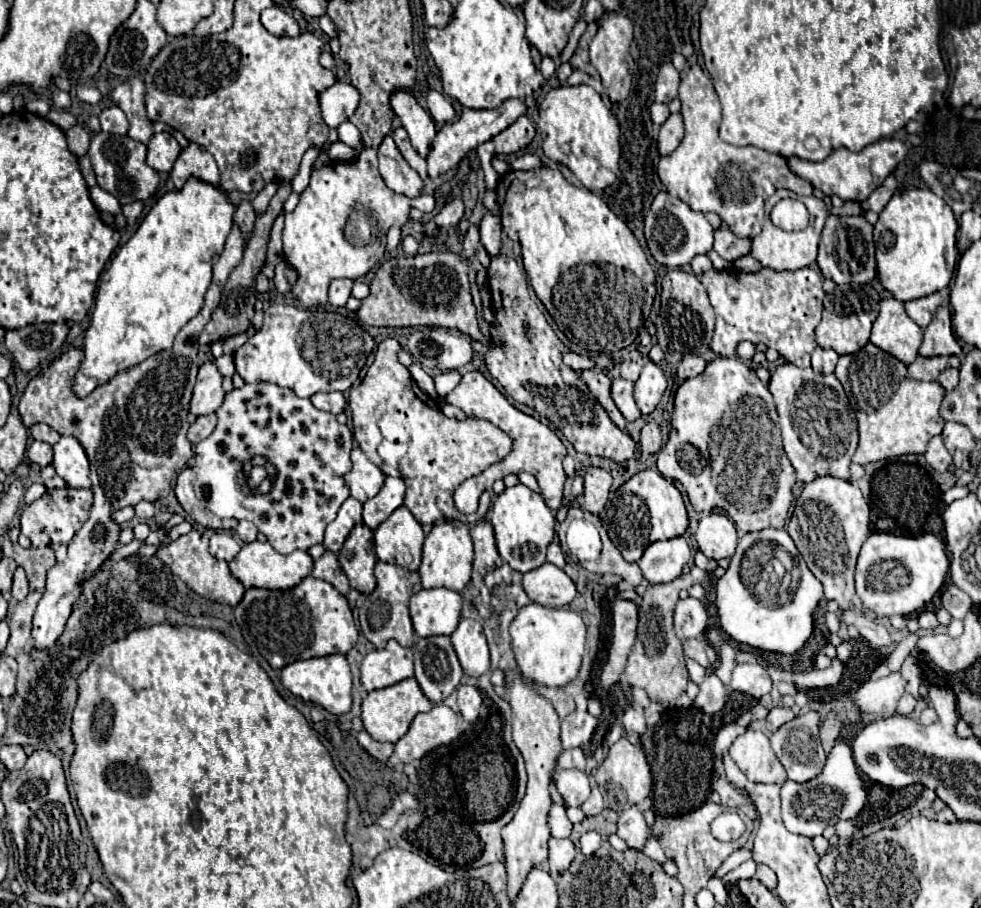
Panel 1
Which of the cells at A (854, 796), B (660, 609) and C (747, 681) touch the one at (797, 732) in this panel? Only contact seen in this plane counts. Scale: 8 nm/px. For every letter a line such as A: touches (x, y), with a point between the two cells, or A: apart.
A: touches (810, 778)
B: apart
C: apart

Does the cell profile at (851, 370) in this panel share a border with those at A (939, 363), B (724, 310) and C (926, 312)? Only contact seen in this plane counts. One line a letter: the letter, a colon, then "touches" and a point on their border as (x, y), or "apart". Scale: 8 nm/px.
A: touches (918, 380)
B: apart
C: apart

